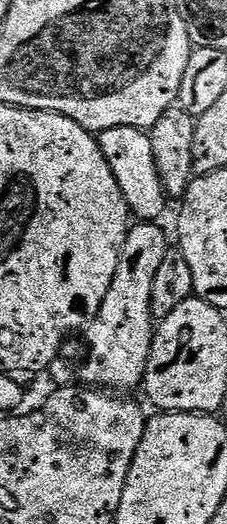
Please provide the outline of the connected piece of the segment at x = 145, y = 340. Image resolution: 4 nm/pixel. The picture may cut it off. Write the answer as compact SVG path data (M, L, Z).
M136 223L128 230L128 238L122 247L122 255L118 259L118 271L114 271L114 283L110 283L110 291L106 291L106 299L102 299L102 307L96 318L86 327L88 333L88 353L92 358L88 366L83 366L82 377L89 386L103 387L108 391L132 391L141 384L146 371L146 363L152 346L154 318L150 307L150 287L154 287L154 275L162 259L170 252L168 237L156 223Z

